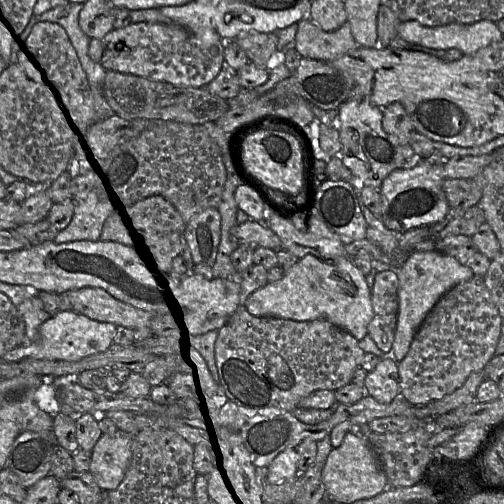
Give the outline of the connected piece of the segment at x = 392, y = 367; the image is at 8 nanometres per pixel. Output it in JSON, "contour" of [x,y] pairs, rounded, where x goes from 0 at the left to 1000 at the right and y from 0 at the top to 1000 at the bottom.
{"contour":[[[756,710],[742,734],[730,738],[724,762],[728,784],[756,800],[774,800],[796,786],[790,718]]]}

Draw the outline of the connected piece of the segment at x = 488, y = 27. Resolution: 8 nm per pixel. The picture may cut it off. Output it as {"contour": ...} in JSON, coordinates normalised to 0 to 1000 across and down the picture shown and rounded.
{"contour":[[[966,40],[869,54],[847,54],[827,42],[794,42],[788,67],[821,89],[867,99],[909,97],[919,109],[940,107],[998,73],[986,48]]]}

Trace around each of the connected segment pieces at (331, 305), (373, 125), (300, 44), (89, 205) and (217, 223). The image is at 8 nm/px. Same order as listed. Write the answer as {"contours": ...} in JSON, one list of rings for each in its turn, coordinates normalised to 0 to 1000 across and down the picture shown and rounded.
{"contours":[[[[623,506],[591,514],[556,556],[532,560],[502,579],[484,609],[512,629],[544,627],[583,637],[649,635],[710,677],[730,661],[740,629],[736,577],[724,548],[687,506],[661,516],[641,516]]],[[[688,198],[669,216],[675,236],[673,276],[677,296],[673,310],[694,337],[698,367],[712,379],[718,367],[752,375],[760,357],[780,339],[800,333],[808,319],[821,319],[825,310],[812,292],[792,290],[758,254],[758,214],[742,210],[728,198]]],[[[613,38],[589,46],[581,95],[597,111],[631,121],[657,121],[706,97],[694,50],[645,63]]],[[[179,379],[171,395],[163,397],[155,407],[149,409],[137,444],[111,470],[107,470],[103,478],[93,478],[93,480],[105,480],[109,484],[131,484],[145,480],[188,478],[196,470],[210,435],[212,435],[212,421],[208,413],[204,411],[202,403],[198,403],[198,397],[192,393],[188,381]]],[[[433,413],[389,423],[367,448],[367,476],[385,524],[423,528],[437,484],[438,429]]]]}

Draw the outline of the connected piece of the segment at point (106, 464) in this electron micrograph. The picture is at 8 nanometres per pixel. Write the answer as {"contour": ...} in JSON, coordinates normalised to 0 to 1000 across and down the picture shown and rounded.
{"contour":[[[240,853],[226,861],[202,861],[179,909],[177,937],[200,972],[230,972],[260,917],[260,863]]]}

